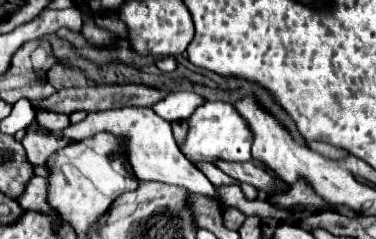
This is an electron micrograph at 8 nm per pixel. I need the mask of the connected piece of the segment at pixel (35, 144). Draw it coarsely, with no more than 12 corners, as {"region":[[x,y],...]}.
{"region":[[39,132],[25,134],[23,148],[31,166],[43,166],[45,158],[71,140],[47,136]]}

